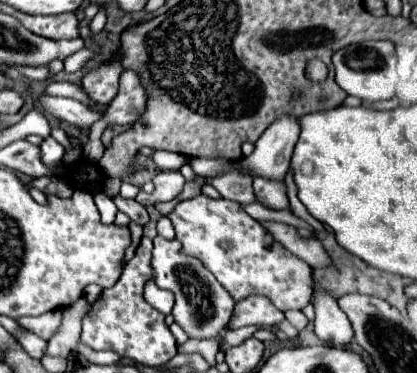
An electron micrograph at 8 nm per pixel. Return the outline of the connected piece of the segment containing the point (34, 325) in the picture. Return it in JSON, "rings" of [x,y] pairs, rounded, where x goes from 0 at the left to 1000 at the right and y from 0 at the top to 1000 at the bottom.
{"rings":[[[129,831],[129,836],[101,842],[101,847],[82,847],[82,853],[67,853],[67,847],[62,847],[62,853],[43,853],[38,863],[43,863],[53,879],[91,895],[96,906],[120,912],[120,906],[134,895],[134,885],[139,885],[144,858],[149,858],[149,842],[144,842],[139,831]]]}

